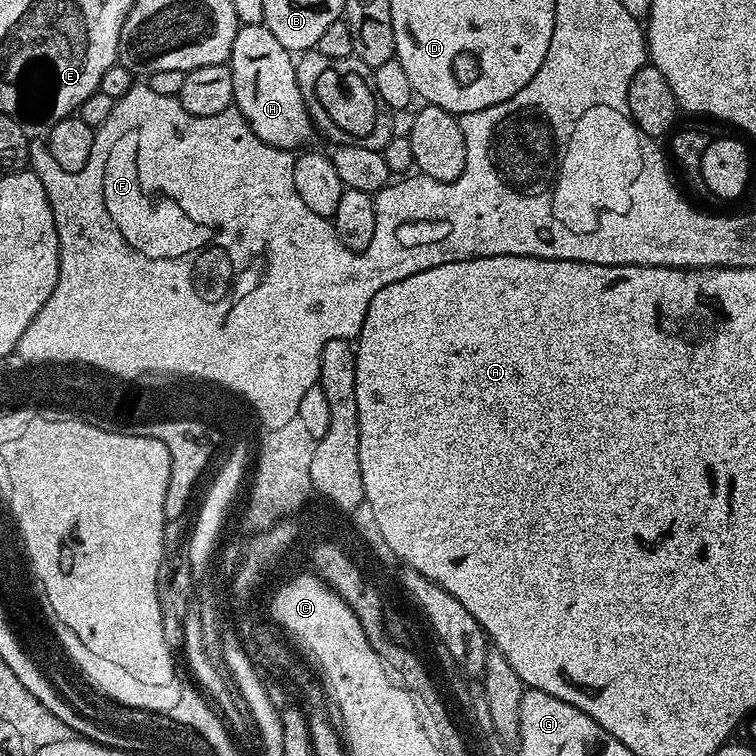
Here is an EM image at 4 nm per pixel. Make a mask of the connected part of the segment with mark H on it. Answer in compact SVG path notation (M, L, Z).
M245 24L234 38L230 67L234 78L234 107L244 115L250 130L275 148L303 149L312 136L314 118L302 98L293 53L288 52L263 24Z

